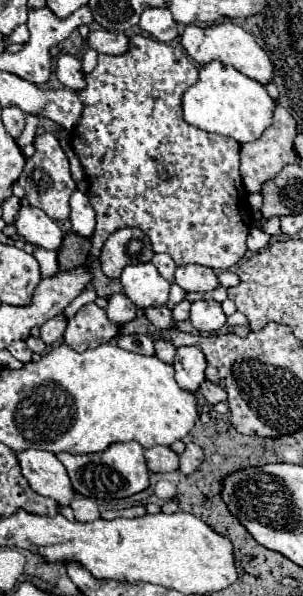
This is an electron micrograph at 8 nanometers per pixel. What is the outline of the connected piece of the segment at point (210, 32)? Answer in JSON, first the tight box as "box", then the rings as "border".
{"box":[181,23,275,85],"border":[[[221,23],[221,25],[211,25],[211,27],[187,25],[181,35],[181,45],[199,65],[205,65],[205,63],[217,59],[223,65],[233,65],[237,71],[255,79],[261,85],[267,85],[273,81],[275,71],[273,71],[273,63],[269,61],[267,53],[257,45],[253,35],[249,35],[245,29],[241,29],[235,23]]]}

